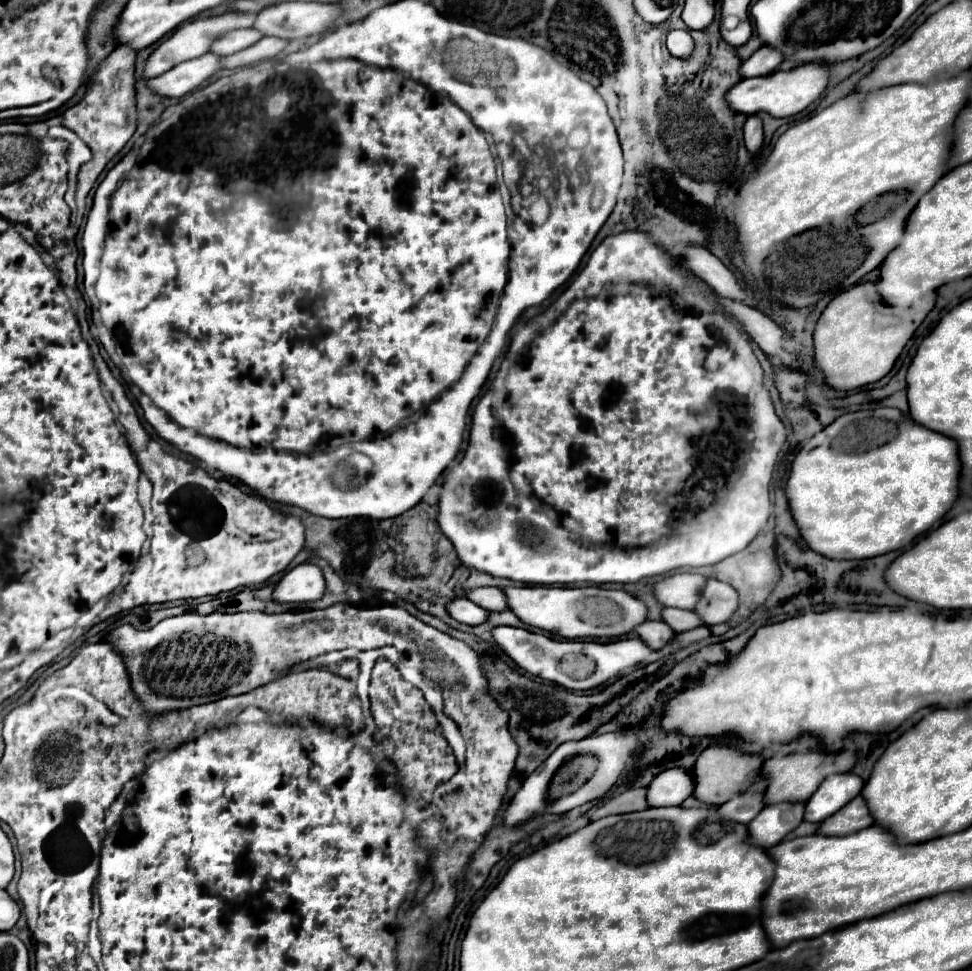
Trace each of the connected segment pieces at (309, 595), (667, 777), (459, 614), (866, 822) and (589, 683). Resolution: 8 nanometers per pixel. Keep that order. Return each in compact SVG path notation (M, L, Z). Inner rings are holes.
M303 562L289 570L273 592L275 602L311 602L325 592L325 580L319 566Z
M669 768L661 772L647 788L649 806L679 806L695 790L695 782L689 770Z
M457 598L455 602L451 602L451 606L447 606L447 610L457 622L463 622L463 624L469 624L469 626L483 624L491 614L491 612L483 610L481 606L477 606L475 602L467 600L467 598Z
M859 796L859 798L853 798L847 806L843 806L843 810L839 810L831 818L827 818L821 824L819 834L823 834L823 836L843 836L843 834L851 834L851 832L863 830L867 826L873 826L873 822L875 820L873 820L863 796Z
M497 626L493 630L493 636L497 644L509 654L523 670L531 672L533 676L541 676L545 680L557 682L569 690L591 690L601 684L605 684L609 678L617 676L619 672L637 666L645 660L649 660L655 650L651 650L641 638L623 638L609 644L599 642L559 642L551 640L543 634L527 632L525 628L513 628L513 626ZM573 658L573 664L567 664L565 660Z

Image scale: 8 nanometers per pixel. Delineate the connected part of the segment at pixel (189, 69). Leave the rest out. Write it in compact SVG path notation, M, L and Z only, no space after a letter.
M213 52L205 54L203 58L187 60L175 68L171 68L169 72L149 80L149 88L153 88L153 92L157 92L161 96L181 98L187 92L201 86L213 74L217 74L223 68L221 60L223 60L223 56L213 54Z

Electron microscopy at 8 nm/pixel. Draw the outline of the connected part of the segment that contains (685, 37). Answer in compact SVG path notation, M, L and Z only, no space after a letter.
M671 30L669 36L667 36L667 50L675 58L687 58L687 56L693 54L695 42L689 36L689 32L685 32L685 30Z

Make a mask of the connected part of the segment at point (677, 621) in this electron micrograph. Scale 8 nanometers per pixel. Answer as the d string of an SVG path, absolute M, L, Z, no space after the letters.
M665 608L663 610L663 622L667 622L677 634L693 630L697 626L703 626L703 620L693 610L679 610L679 608Z

